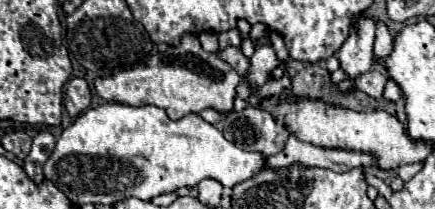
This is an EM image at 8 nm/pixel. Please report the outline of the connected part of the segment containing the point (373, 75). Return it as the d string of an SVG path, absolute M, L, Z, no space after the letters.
M371 69L369 73L361 75L355 83L357 83L357 87L359 87L363 93L367 93L369 97L381 99L381 97L383 97L383 89L385 89L385 83L387 83L387 77L385 77L381 71Z

